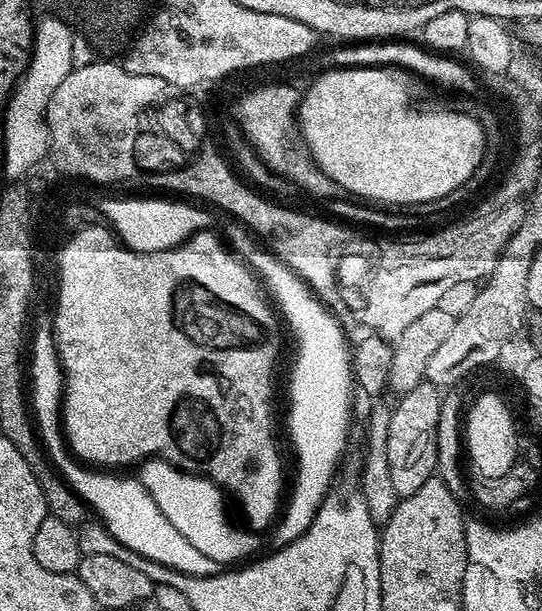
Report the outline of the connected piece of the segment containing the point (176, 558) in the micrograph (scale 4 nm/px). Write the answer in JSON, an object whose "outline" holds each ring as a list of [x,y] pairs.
{"outline":[[[51,326],[40,327],[33,339],[31,336],[30,355],[31,351],[30,407],[34,412],[34,423],[38,428],[43,450],[54,464],[55,470],[62,473],[72,490],[91,510],[93,507],[100,514],[97,515],[99,522],[107,527],[108,532],[119,543],[134,549],[134,553],[138,553],[143,559],[158,561],[170,569],[181,571],[183,575],[206,577],[221,574],[222,564],[206,557],[206,553],[198,553],[198,549],[194,549],[194,545],[190,545],[190,541],[186,541],[186,537],[182,537],[182,533],[178,533],[178,529],[174,529],[174,525],[166,521],[166,513],[162,513],[162,509],[154,505],[154,497],[150,497],[150,493],[140,484],[139,478],[123,479],[120,473],[105,473],[100,469],[89,469],[70,457],[66,436],[62,430],[64,372],[60,366],[60,357]]]}

